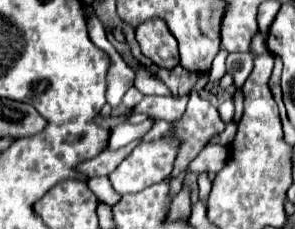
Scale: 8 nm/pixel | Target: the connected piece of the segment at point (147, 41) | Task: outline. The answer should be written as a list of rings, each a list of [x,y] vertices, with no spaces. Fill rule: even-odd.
[[[149,19],[149,21],[143,21],[135,27],[135,39],[141,47],[141,53],[145,57],[149,57],[155,65],[159,67],[165,67],[165,69],[173,69],[177,65],[177,57],[179,57],[179,51],[177,51],[177,39],[171,35],[167,23],[163,19]],[[161,45],[169,45],[171,47],[171,53],[173,57],[171,59],[161,59],[159,57],[159,47]]]

